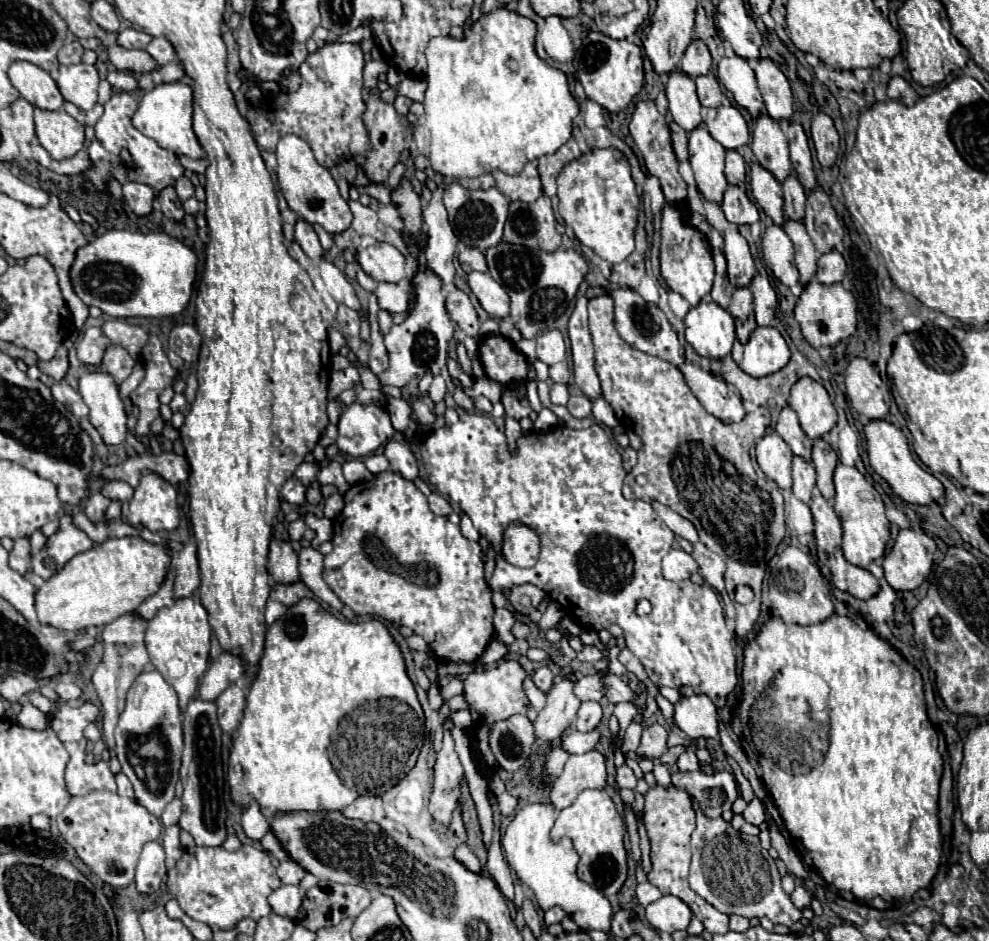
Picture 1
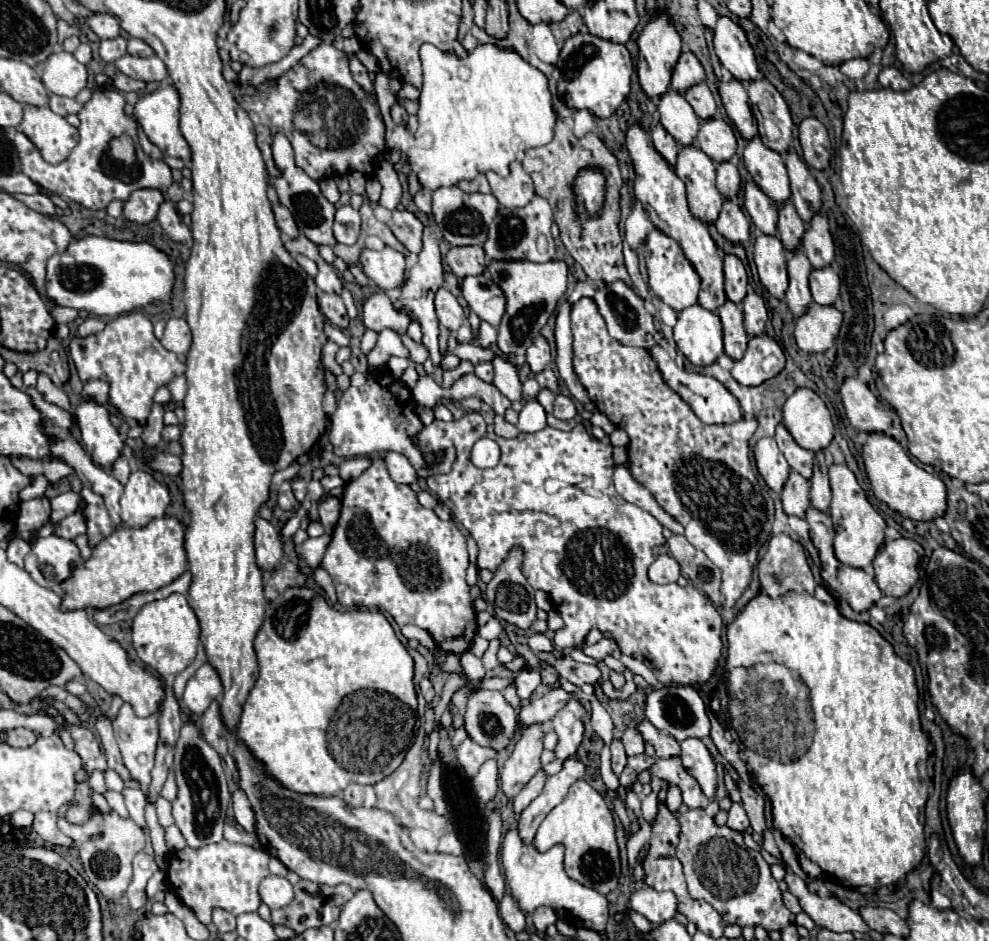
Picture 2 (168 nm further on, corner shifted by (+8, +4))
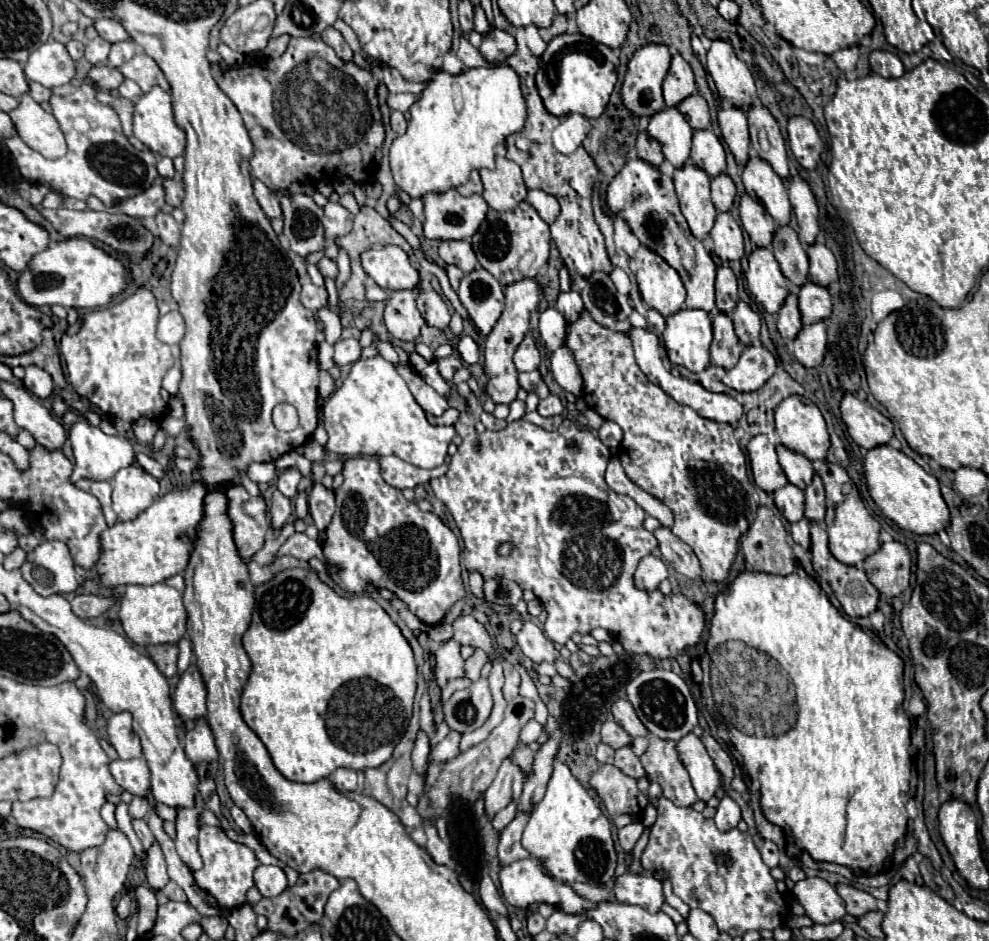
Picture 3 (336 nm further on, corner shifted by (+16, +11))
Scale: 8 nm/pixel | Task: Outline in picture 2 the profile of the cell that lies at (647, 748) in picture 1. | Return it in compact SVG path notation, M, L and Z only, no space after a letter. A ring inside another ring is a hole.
M628 728L622 734L622 744L626 748L626 756L636 756L644 752L644 740L640 736L640 732L636 732L636 728Z

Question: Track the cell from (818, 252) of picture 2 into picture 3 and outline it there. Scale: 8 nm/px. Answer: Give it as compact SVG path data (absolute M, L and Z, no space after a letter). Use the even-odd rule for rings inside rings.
M816 241L816 245L808 245L806 253L810 259L810 277L816 283L828 287L830 281L834 281L838 277L836 275L836 259L834 259L832 251L824 243Z

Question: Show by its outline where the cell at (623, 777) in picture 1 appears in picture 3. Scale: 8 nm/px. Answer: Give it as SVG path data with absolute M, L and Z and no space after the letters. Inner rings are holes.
M600 743L598 745L598 751L596 751L596 759L598 759L598 763L612 763L614 761L614 749L610 747L610 745L604 745L604 743Z

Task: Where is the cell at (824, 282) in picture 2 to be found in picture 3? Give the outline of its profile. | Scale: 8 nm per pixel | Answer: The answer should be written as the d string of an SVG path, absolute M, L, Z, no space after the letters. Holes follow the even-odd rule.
M808 277L808 281L800 287L800 295L798 295L798 307L802 313L802 321L804 323L816 323L822 321L830 315L832 311L832 297L830 291L824 289L822 285L816 285L812 281L812 277Z

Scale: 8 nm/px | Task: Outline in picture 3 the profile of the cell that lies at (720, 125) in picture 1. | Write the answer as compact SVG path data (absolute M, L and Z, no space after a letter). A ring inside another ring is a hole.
M710 127L694 131L690 157L700 169L710 173L712 177L726 171L726 151Z

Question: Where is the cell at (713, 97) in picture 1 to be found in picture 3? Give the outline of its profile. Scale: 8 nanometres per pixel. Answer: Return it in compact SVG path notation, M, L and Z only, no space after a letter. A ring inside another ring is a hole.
M694 93L692 97L686 97L684 101L680 101L678 111L686 117L692 129L706 129L710 125L708 103L700 93Z

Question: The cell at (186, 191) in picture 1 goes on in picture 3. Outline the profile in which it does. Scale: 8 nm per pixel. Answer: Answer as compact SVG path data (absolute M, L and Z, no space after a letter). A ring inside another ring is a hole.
M160 179L162 187L166 191L166 203L170 203L172 207L180 207L182 199L184 199L184 189L180 183L176 183L174 179Z

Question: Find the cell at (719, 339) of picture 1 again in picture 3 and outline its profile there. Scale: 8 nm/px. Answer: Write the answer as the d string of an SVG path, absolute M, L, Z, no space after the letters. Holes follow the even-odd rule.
M680 309L666 319L662 333L668 359L694 373L710 365L712 321L702 309Z

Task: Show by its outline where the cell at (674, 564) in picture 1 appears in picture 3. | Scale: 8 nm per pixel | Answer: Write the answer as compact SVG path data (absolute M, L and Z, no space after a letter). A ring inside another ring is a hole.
M646 555L640 559L640 565L634 573L634 581L638 589L646 589L652 591L660 585L660 581L664 581L668 577L668 567L666 563L656 557L656 555Z

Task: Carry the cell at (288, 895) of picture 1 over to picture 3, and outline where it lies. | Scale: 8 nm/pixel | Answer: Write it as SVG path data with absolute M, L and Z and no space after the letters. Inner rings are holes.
M260 865L254 871L254 883L262 897L276 897L288 887L286 875L278 865Z

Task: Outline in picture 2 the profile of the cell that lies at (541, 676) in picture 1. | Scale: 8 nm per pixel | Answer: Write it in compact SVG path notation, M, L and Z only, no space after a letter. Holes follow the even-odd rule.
M524 670L524 672L516 674L514 682L516 682L516 692L518 692L520 700L528 700L530 694L540 684L540 674L538 674L538 670Z

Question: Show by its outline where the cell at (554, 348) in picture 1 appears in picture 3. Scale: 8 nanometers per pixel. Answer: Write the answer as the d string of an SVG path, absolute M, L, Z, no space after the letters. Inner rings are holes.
M526 333L518 351L514 353L514 365L518 371L534 371L540 365L540 351L530 333Z

